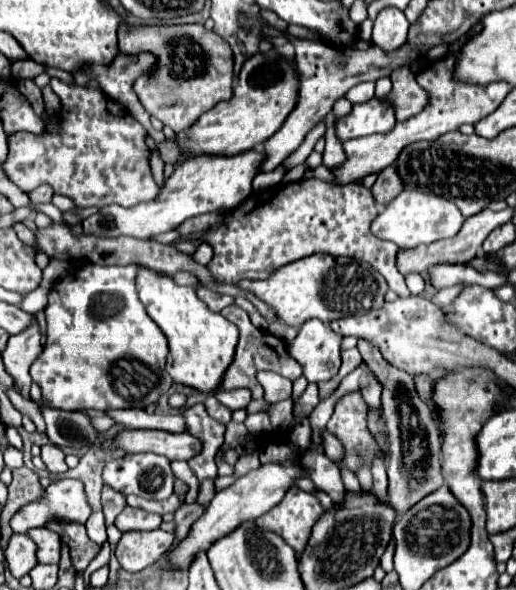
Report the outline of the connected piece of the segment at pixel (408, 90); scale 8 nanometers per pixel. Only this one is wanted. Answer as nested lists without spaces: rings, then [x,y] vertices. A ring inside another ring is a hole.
[[[396,68],[390,74],[392,90],[382,100],[386,100],[396,114],[396,120],[402,122],[418,114],[428,104],[428,94],[416,84],[410,68]]]

